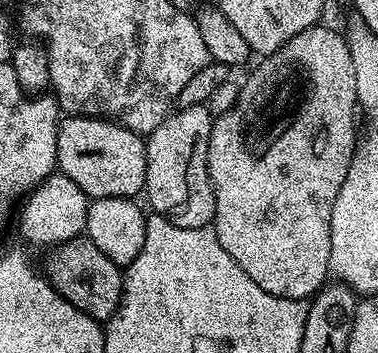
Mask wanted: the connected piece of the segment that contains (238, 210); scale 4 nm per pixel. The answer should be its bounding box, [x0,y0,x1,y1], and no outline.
[208,24,358,301]

